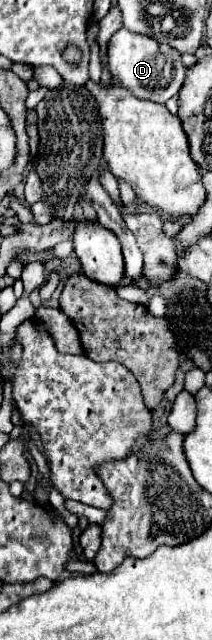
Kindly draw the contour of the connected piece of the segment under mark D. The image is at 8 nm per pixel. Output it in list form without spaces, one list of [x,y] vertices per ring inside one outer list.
[[[120,28],[108,44],[108,68],[112,78],[120,80],[122,86],[134,92],[134,96],[142,100],[152,100],[164,104],[168,98],[178,94],[178,90],[184,84],[186,68],[182,64],[180,52],[172,46],[160,44],[150,36],[134,34],[126,28]]]

